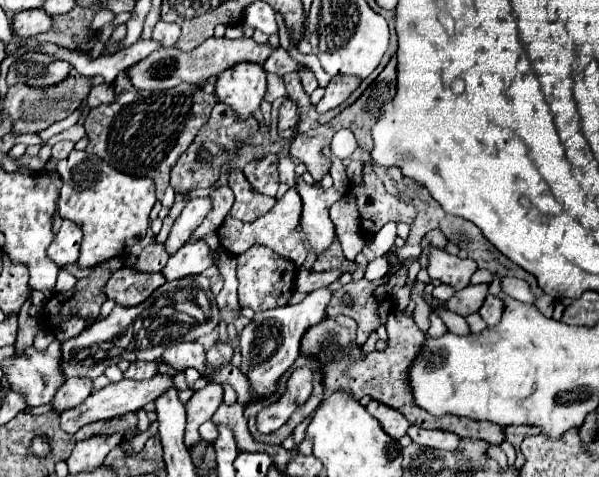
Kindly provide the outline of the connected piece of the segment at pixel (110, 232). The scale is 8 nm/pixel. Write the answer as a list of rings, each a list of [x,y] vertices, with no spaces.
[[[73,149],[69,157],[61,159],[57,169],[63,179],[59,215],[83,227],[79,265],[93,267],[111,257],[129,255],[131,247],[145,237],[149,227],[149,213],[155,203],[155,181],[117,171],[101,157],[77,149]]]

